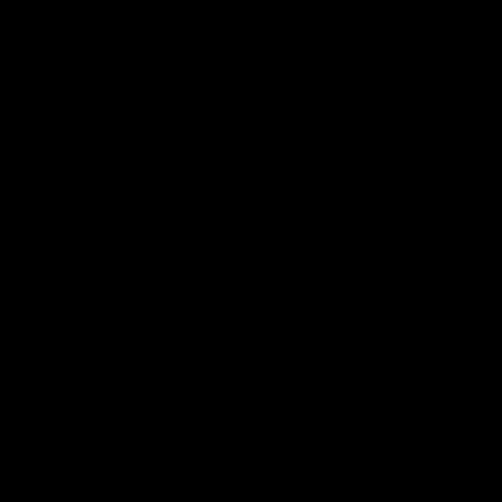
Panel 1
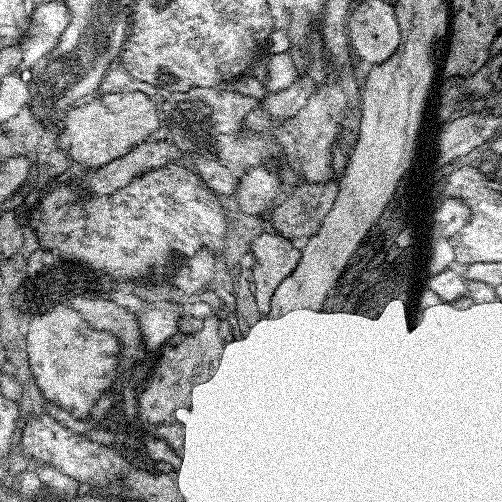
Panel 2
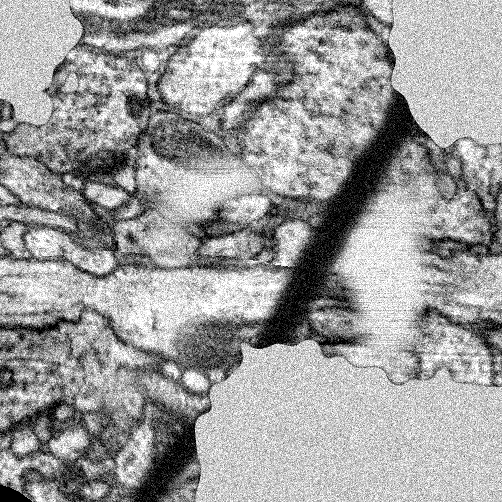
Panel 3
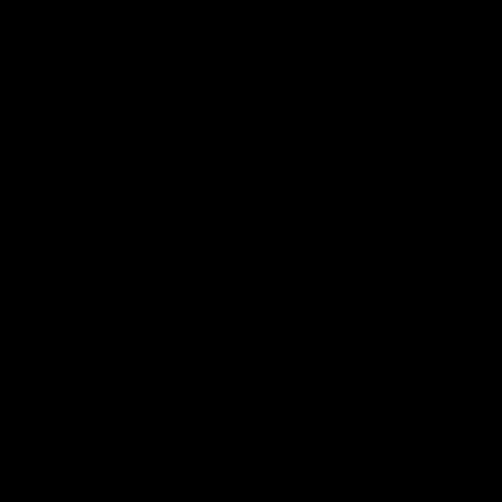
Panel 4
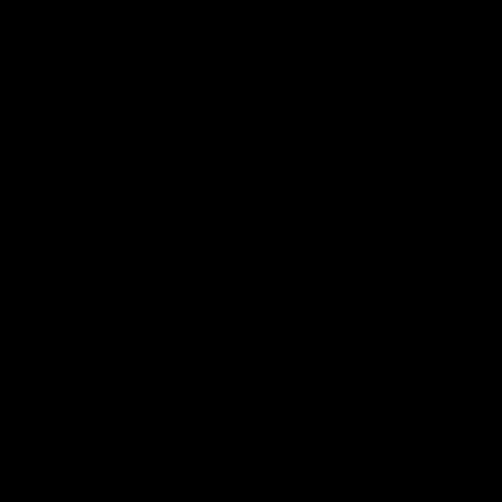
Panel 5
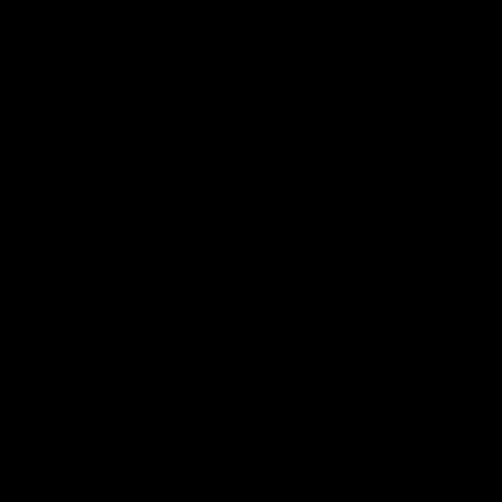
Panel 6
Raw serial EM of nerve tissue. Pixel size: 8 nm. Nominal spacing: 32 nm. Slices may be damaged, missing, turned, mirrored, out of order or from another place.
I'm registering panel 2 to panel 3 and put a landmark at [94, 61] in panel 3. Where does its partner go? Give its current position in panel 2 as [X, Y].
[141, 33]

